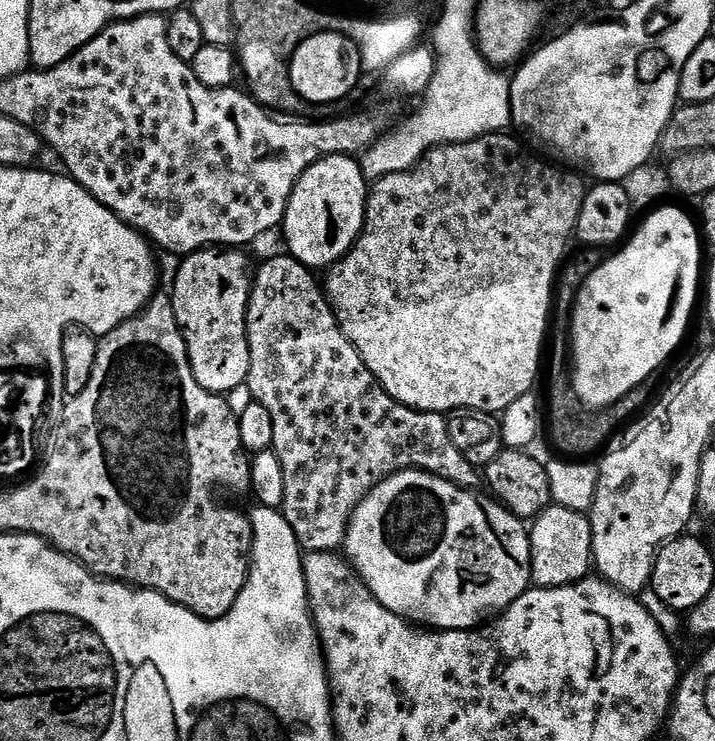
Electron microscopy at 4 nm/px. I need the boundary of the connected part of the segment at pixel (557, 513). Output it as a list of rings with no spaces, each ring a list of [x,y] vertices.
[[[553,502],[531,517],[527,533],[526,563],[531,583],[535,587],[561,588],[567,584],[576,584],[589,575],[592,564],[592,526],[585,513],[575,512]]]

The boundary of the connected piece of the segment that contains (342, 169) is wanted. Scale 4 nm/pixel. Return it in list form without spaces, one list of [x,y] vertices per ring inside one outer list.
[[[333,154],[316,158],[296,177],[287,193],[288,205],[284,208],[284,240],[288,243],[287,255],[309,270],[327,269],[347,255],[348,249],[356,243],[364,228],[364,205],[366,203],[366,177],[360,171],[359,163],[351,155]]]

